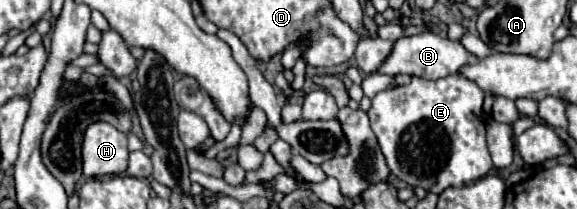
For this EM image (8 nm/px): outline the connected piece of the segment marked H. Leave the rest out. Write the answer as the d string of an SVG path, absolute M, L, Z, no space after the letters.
M108 122L90 124L82 144L84 176L112 176L128 168L128 138Z

